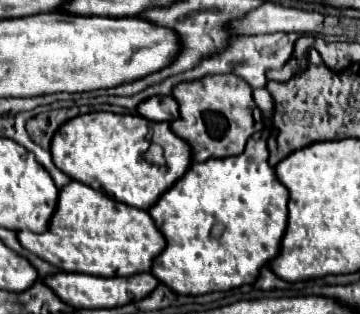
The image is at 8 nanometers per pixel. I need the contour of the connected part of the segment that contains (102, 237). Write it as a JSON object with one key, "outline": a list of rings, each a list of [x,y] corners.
{"outline":[[[75,180],[61,190],[59,206],[47,234],[21,230],[17,238],[23,248],[63,272],[95,276],[133,276],[139,272],[151,272],[153,260],[167,244],[147,210],[117,202]]]}

